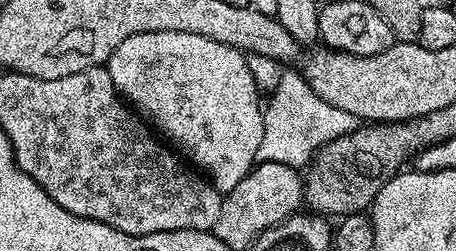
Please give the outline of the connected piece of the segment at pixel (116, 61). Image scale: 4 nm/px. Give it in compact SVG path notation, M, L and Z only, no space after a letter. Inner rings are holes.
M180 31L137 33L124 39L124 43L112 51L108 68L119 94L163 138L170 137L169 144L181 150L219 193L230 193L254 168L260 139L264 135L264 105L261 100L258 102L260 91L252 79L252 71L248 71L246 57L239 49L216 43L216 39L204 39L204 35L188 35Z

